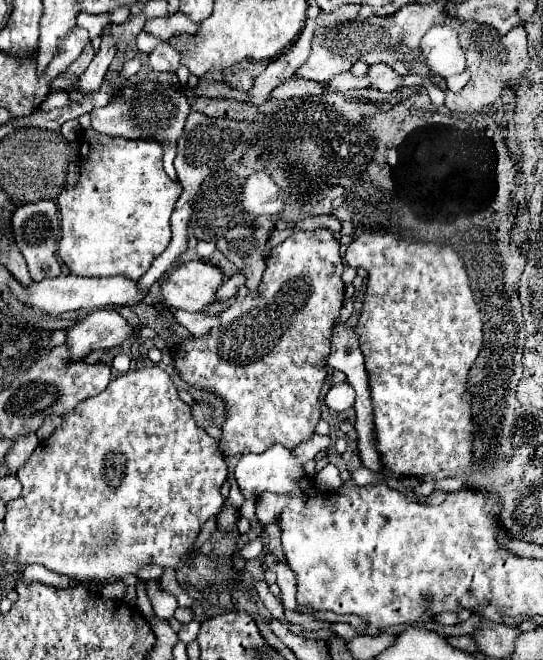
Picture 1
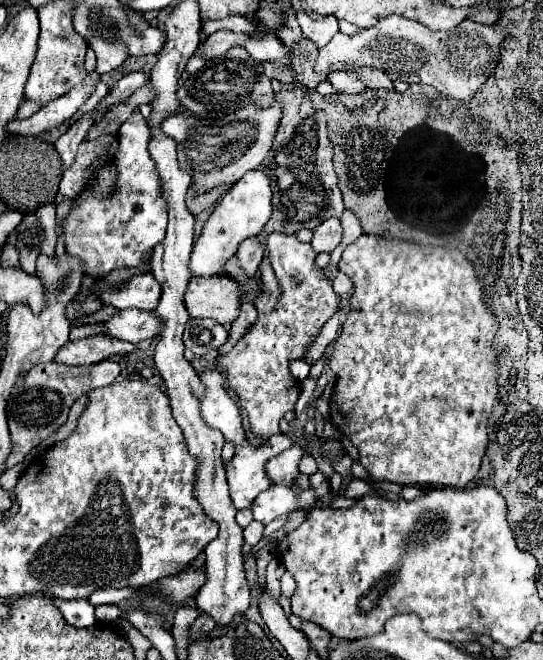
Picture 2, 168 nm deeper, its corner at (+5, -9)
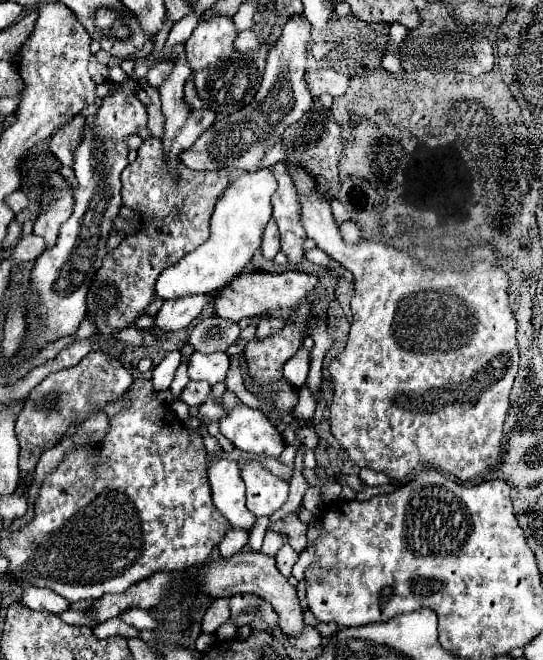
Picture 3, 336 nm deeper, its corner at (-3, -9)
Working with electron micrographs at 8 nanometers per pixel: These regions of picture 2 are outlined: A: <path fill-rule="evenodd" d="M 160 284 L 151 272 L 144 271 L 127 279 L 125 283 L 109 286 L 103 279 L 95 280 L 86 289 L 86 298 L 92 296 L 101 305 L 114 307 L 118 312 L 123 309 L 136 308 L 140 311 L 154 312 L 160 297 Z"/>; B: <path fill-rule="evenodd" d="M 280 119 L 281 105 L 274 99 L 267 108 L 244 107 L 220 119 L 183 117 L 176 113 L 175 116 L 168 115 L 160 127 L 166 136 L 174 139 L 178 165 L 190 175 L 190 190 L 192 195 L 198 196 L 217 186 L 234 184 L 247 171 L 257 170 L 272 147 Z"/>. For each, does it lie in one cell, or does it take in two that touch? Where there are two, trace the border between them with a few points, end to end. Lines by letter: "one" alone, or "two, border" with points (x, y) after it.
A: one
B: one

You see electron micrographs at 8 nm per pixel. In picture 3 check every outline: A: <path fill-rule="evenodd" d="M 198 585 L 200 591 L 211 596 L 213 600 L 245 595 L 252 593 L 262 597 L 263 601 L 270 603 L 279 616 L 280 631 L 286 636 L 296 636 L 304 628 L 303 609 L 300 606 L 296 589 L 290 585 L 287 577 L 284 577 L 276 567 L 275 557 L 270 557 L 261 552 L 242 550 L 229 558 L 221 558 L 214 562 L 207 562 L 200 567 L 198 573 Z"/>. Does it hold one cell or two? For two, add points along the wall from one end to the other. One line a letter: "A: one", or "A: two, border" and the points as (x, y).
A: one

